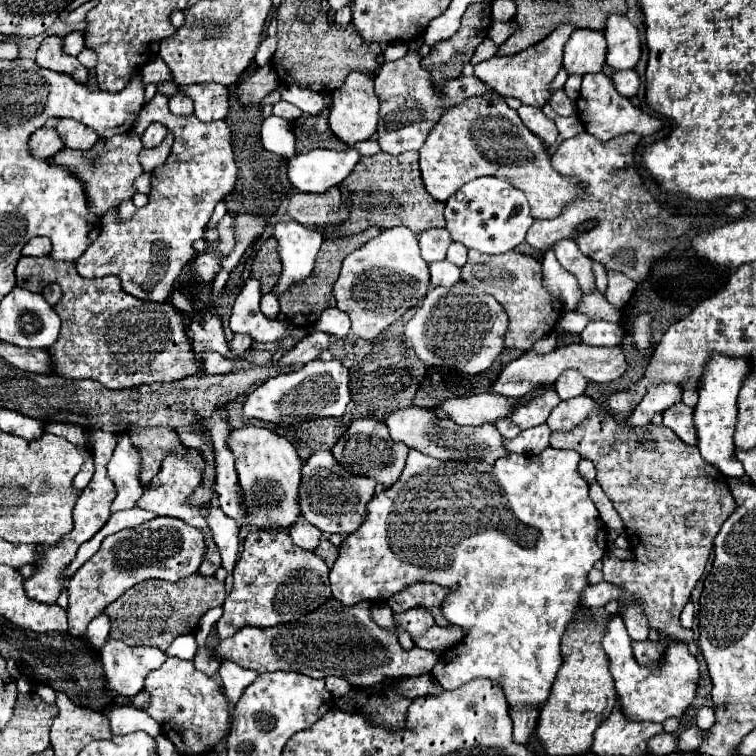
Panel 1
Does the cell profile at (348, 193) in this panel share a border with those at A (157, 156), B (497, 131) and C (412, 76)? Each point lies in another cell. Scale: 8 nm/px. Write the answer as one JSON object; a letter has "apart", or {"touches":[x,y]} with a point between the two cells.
{"A":"apart","B":{"touches":[423,183]},"C":{"touches":[398,153]}}

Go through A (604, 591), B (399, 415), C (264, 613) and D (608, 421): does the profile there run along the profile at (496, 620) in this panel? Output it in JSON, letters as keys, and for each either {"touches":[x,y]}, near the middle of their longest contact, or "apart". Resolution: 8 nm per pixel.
{"A":{"touches":[580,597]},"B":{"touches":[457,460]},"C":{"touches":[329,583]},"D":{"touches":[567,449]}}

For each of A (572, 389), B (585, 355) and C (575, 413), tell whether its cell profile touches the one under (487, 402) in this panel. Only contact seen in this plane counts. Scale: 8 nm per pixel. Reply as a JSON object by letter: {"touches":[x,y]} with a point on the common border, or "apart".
{"A":"apart","B":{"touches":[503,394]},"C":"apart"}

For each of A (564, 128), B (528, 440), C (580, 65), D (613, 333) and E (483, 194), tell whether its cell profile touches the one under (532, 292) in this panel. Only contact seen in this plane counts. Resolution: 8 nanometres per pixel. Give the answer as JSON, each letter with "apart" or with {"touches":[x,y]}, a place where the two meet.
{"A":"apart","B":"apart","C":"apart","D":"apart","E":{"touches":[490,253]}}

